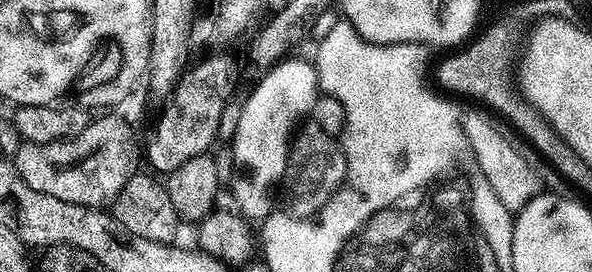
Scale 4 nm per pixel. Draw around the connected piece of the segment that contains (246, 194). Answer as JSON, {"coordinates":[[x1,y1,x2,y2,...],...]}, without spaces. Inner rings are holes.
{"coordinates":[[282,61,268,72,265,91,254,86,248,92,242,120,231,142,233,163,237,166,237,176,233,179,233,199,237,202,236,210,250,221,264,221,275,210,273,186,276,183,278,186,285,178,291,136,298,124,310,114,311,97,319,91,316,70,311,69,310,64,308,67,305,63,289,62]]}

